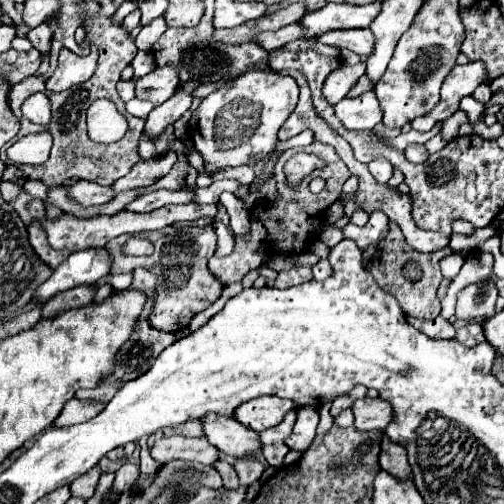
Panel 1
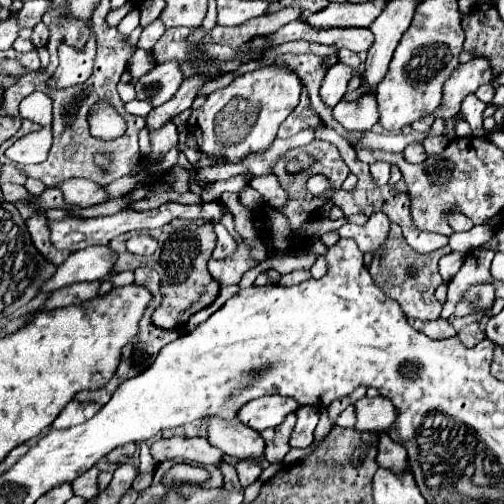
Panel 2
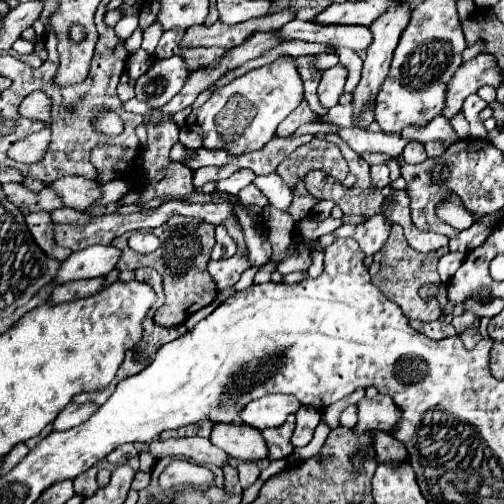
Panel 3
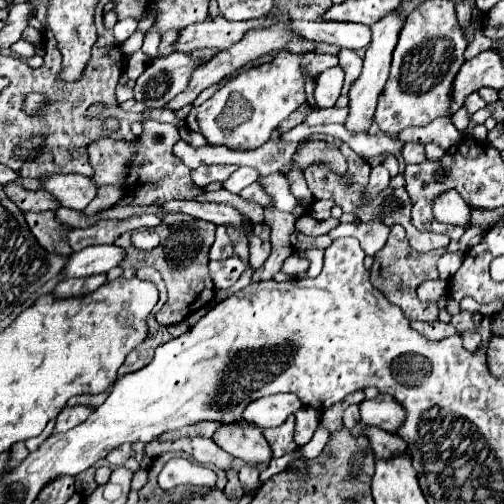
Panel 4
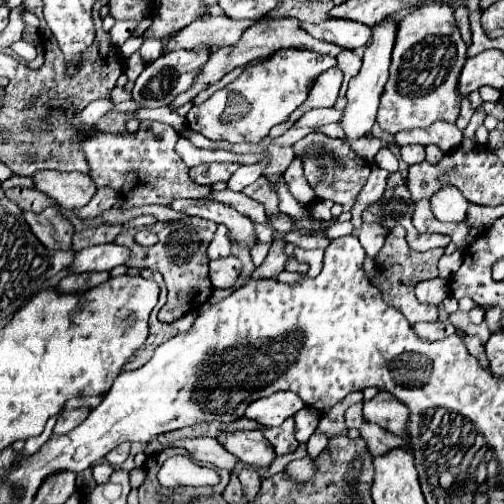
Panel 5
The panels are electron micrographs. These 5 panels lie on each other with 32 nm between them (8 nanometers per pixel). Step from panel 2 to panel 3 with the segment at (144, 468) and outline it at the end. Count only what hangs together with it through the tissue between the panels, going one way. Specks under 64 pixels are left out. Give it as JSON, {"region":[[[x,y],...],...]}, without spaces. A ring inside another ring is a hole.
{"region":[[[143,445],[140,454],[140,467],[139,470],[144,472],[150,472],[156,460],[152,457],[152,455],[148,452],[148,446]]]}

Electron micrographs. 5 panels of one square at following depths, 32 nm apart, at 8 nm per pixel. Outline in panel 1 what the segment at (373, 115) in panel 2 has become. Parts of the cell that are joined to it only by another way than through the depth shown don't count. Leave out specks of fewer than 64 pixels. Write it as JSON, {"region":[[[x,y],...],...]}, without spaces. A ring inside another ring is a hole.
{"region":[[[368,90],[356,98],[342,98],[336,104],[336,116],[348,130],[372,130],[382,122],[382,108],[374,90]]]}

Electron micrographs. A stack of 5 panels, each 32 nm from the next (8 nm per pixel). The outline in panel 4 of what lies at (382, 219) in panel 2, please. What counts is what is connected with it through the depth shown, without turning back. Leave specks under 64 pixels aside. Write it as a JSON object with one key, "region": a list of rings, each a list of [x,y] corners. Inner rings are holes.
{"region":[[[380,218],[360,224],[340,224],[330,232],[332,238],[340,238],[340,236],[356,238],[367,256],[374,256],[386,244],[388,234],[390,234],[390,226],[386,226]]]}

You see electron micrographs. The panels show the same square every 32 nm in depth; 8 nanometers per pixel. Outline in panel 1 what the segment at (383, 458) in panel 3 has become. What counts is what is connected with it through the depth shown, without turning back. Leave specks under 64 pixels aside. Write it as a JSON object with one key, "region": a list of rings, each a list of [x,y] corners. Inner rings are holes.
{"region":[[[384,436],[384,440],[382,440],[380,466],[388,474],[392,474],[396,480],[412,480],[412,470],[406,460],[404,448],[400,448],[398,444],[390,444],[388,436]]]}

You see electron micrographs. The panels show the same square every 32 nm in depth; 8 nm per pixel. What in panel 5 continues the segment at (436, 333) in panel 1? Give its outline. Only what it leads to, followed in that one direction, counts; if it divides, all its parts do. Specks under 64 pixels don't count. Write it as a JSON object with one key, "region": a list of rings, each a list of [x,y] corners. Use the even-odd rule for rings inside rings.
{"region":[[[438,320],[436,322],[416,322],[416,324],[412,324],[412,328],[420,338],[430,340],[430,342],[448,338],[456,332],[456,328],[450,322],[438,322]]]}

